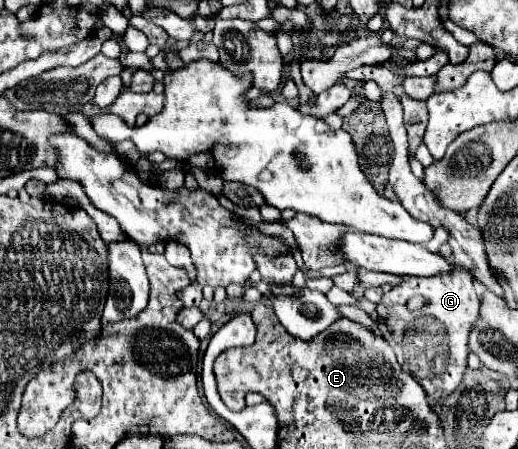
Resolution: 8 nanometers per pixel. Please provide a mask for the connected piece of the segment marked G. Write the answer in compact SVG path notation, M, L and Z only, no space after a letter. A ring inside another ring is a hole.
M452 263L452 273L438 273L436 277L402 277L402 283L384 293L376 307L382 337L394 349L400 367L424 387L428 397L448 397L460 385L466 371L468 335L480 309L480 299L472 281L474 275L470 269ZM414 295L426 297L426 305L410 311L406 303Z

